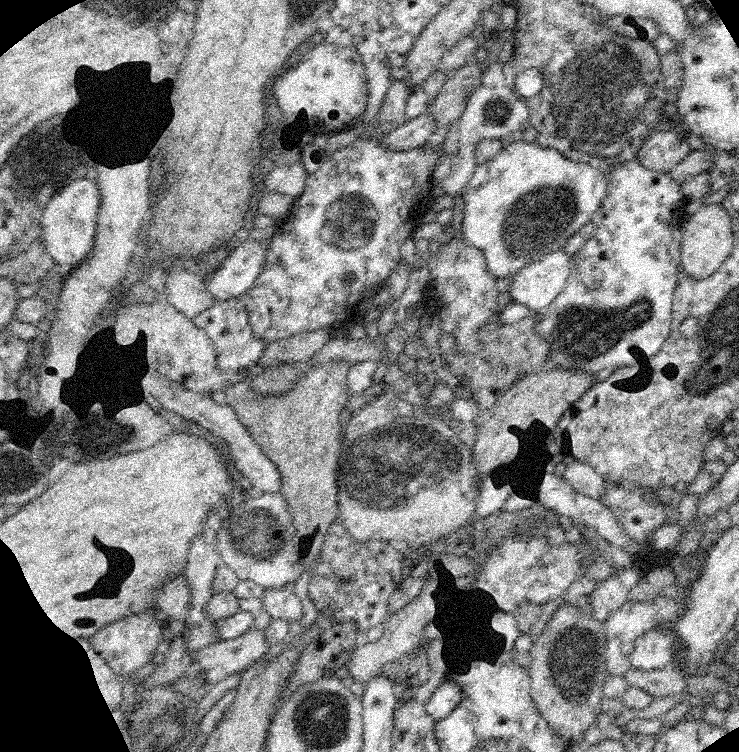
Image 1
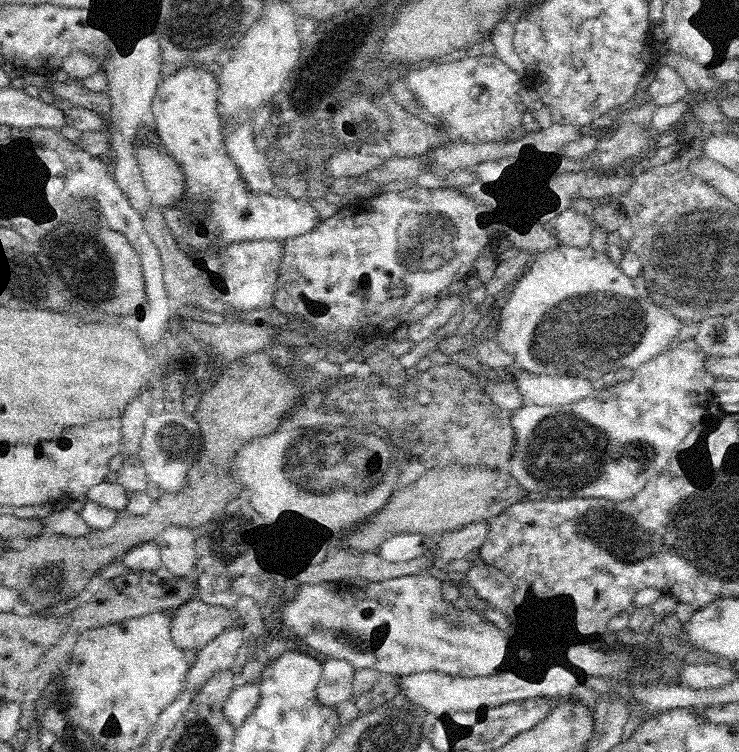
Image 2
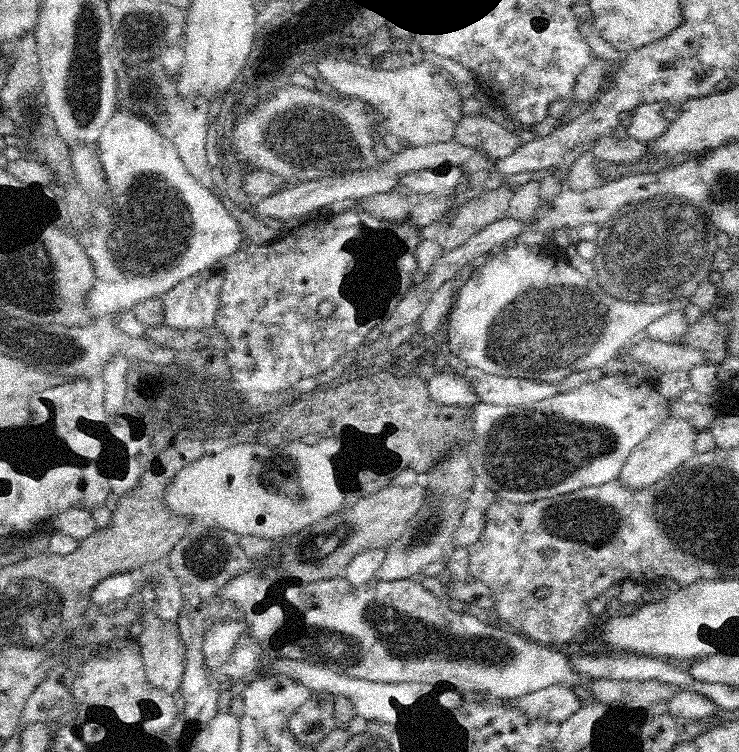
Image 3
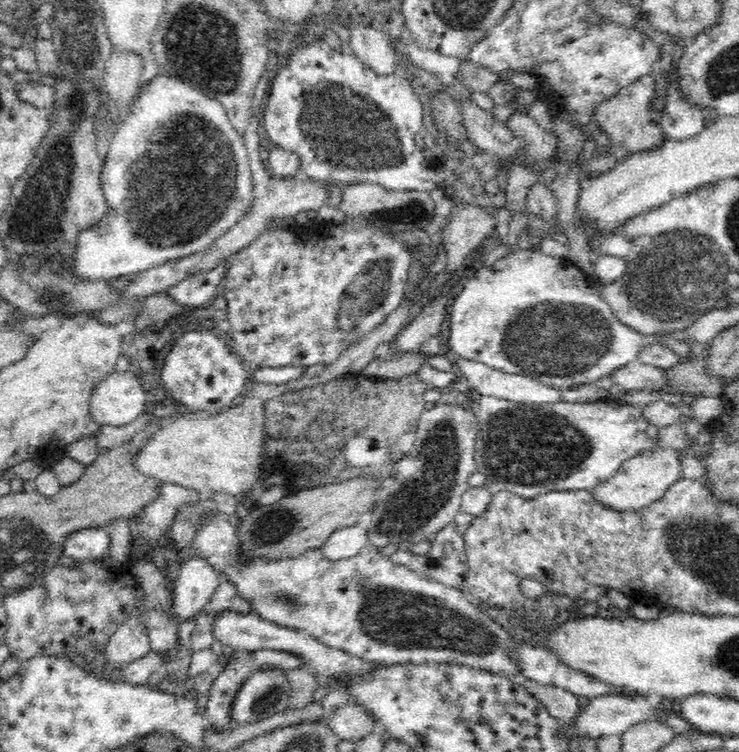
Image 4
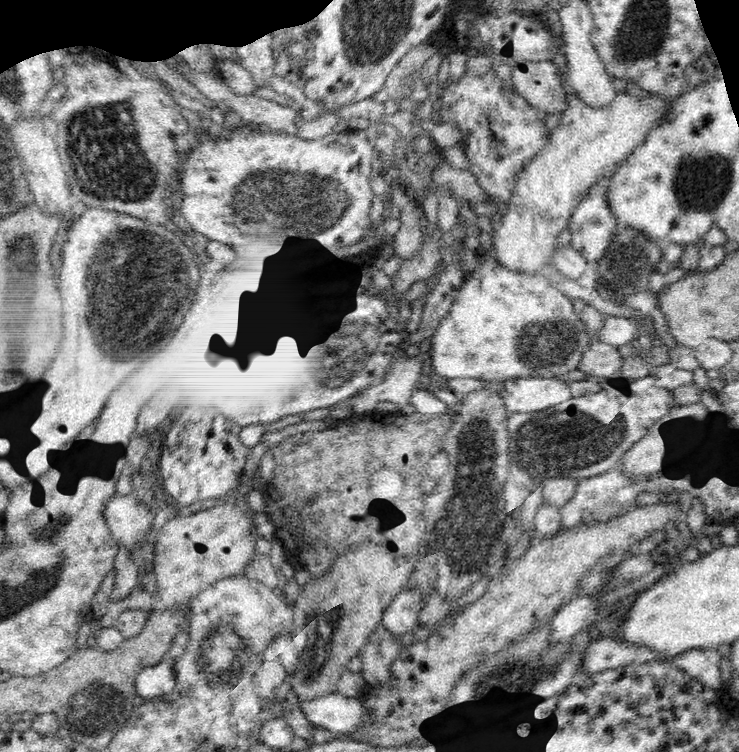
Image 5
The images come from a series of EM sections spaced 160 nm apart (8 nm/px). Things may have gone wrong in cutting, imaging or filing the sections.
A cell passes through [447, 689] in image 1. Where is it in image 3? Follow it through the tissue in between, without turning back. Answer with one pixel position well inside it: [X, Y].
[217, 748]

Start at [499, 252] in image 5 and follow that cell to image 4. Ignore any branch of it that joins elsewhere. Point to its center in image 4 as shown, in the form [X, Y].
[727, 148]

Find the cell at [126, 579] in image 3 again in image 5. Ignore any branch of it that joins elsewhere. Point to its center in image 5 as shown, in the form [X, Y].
[155, 683]

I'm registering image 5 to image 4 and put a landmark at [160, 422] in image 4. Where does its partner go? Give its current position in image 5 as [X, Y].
[188, 527]

